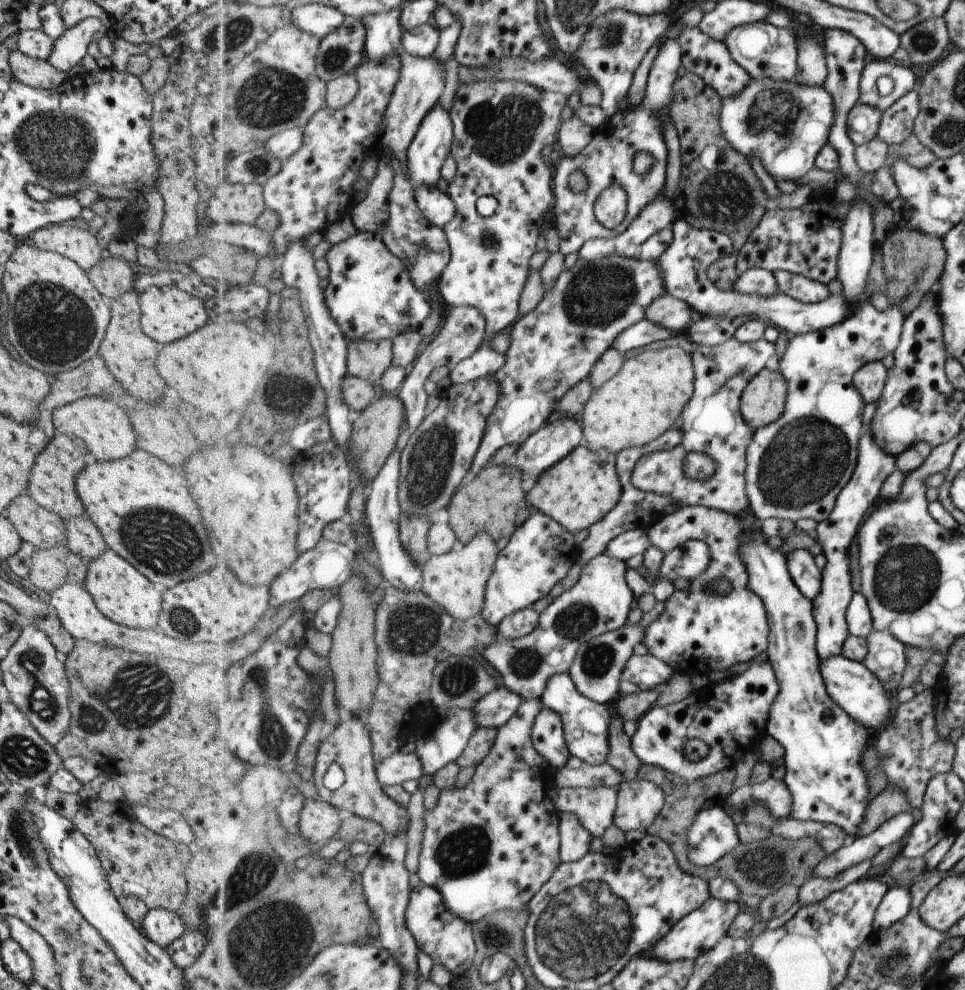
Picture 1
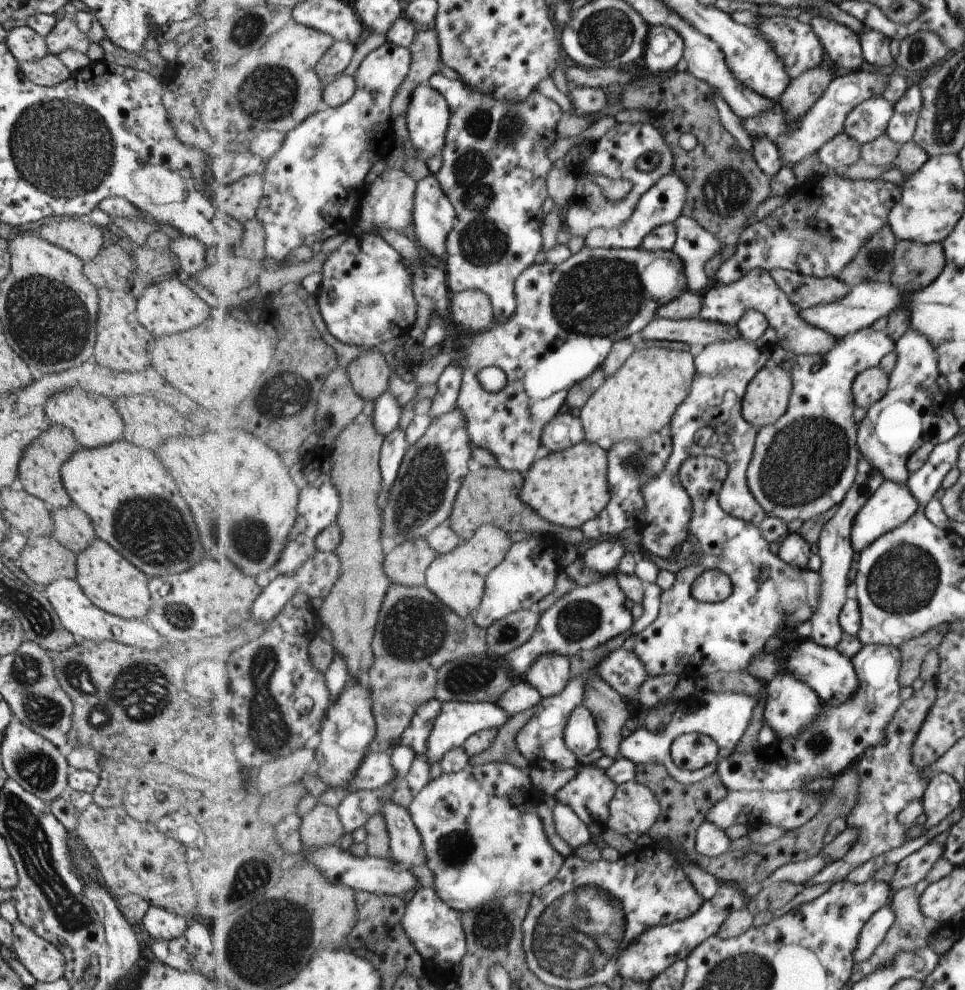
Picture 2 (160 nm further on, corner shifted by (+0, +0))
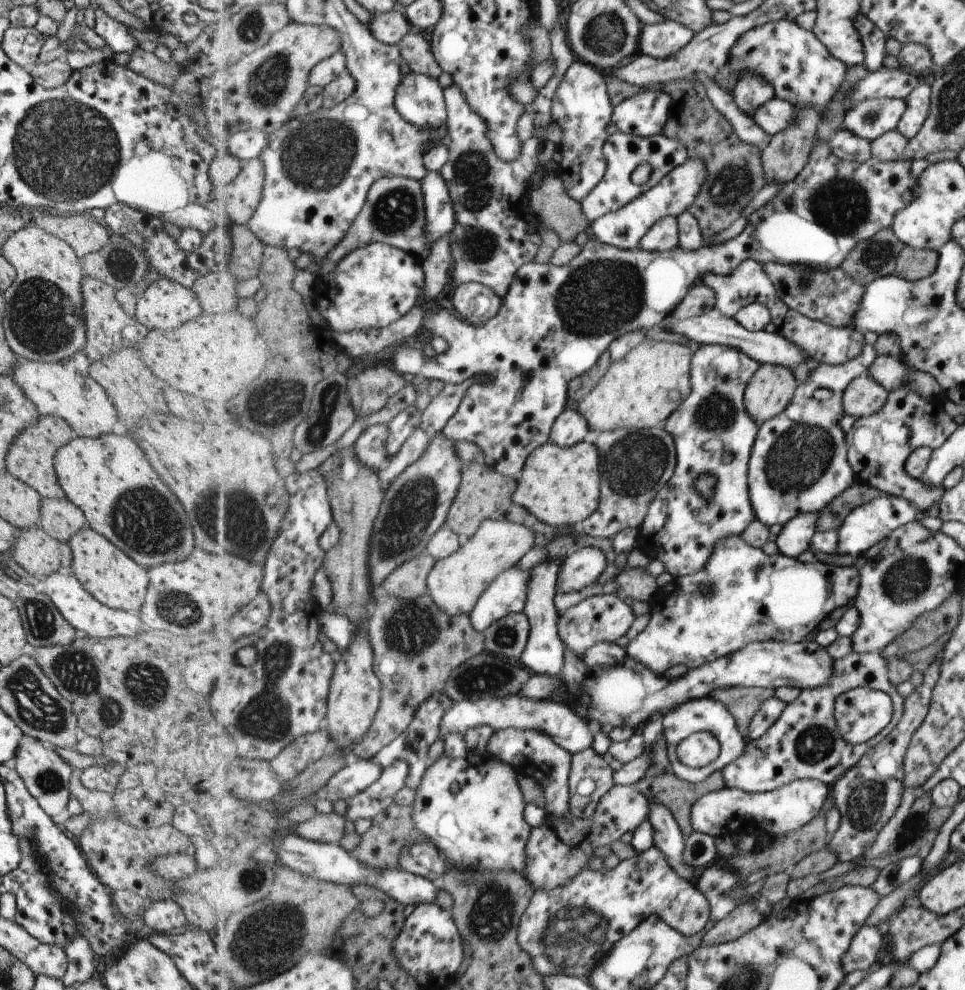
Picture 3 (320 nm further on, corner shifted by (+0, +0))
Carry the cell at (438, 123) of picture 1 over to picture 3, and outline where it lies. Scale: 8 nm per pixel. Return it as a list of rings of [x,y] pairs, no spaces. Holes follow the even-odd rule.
[[[411,70],[397,87],[397,110],[405,120],[418,127],[444,127],[448,122],[448,105],[444,92],[437,78]]]

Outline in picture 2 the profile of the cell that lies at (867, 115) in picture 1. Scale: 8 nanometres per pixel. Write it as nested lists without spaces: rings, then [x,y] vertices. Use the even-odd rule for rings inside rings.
[[[885,98],[865,100],[849,114],[844,132],[859,144],[873,142],[884,133],[892,109],[893,103],[887,102]]]

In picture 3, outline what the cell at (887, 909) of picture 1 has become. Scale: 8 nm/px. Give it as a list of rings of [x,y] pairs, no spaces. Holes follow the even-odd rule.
[[[863,926],[852,940],[852,946],[843,960],[844,971],[851,974],[855,971],[871,972],[878,962],[881,952],[881,929]]]

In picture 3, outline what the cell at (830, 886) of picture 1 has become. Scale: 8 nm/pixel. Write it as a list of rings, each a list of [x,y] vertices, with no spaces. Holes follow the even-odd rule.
[[[937,651],[933,660],[922,670],[922,680],[918,686],[913,687],[911,693],[904,698],[903,714],[897,721],[895,727],[892,728],[891,734],[877,744],[876,747],[870,748],[865,756],[853,767],[850,768],[833,786],[831,786],[831,795],[834,796],[834,802],[837,808],[842,812],[842,823],[837,832],[829,838],[827,848],[836,853],[840,858],[840,862],[851,862],[857,860],[859,856],[865,854],[865,850],[873,846],[873,842],[877,840],[880,828],[893,816],[899,800],[901,800],[903,778],[903,755],[910,741],[910,736],[917,730],[917,727],[923,722],[927,714],[931,693],[935,683],[939,681],[940,676],[940,656],[941,652]]]

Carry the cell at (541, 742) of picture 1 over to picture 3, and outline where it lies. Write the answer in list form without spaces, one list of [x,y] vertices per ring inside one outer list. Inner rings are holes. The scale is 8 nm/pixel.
[[[508,728],[498,730],[493,735],[486,754],[491,758],[505,761],[513,765],[520,773],[534,778],[544,788],[544,808],[551,816],[559,820],[567,820],[571,814],[570,806],[570,774],[572,770],[572,752],[557,744],[549,734],[541,730],[525,730],[525,728]]]

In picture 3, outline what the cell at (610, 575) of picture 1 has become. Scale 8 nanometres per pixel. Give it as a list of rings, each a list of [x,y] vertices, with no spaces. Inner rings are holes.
[[[604,593],[588,597],[559,613],[558,627],[566,648],[576,653],[584,653],[597,644],[614,643],[621,636],[627,636],[636,618],[633,608],[623,602],[623,596],[620,593]]]

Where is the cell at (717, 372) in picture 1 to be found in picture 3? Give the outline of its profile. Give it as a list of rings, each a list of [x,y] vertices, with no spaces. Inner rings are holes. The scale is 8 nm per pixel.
[[[718,344],[701,345],[692,356],[692,394],[663,424],[676,442],[678,463],[672,479],[650,504],[648,515],[639,528],[636,546],[651,560],[662,561],[666,570],[675,578],[702,571],[709,559],[712,559],[718,545],[729,537],[743,534],[757,519],[748,485],[748,472],[752,450],[759,434],[759,424],[748,413],[744,396],[760,368],[761,364],[741,349]],[[703,475],[718,477],[719,484],[713,500],[697,494],[696,479]]]

